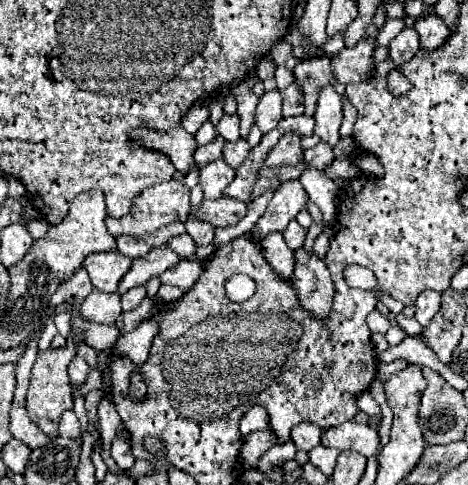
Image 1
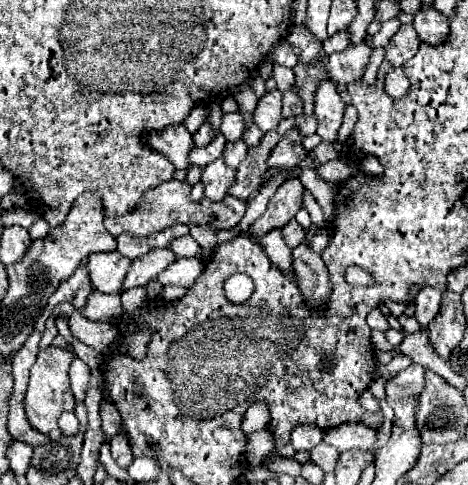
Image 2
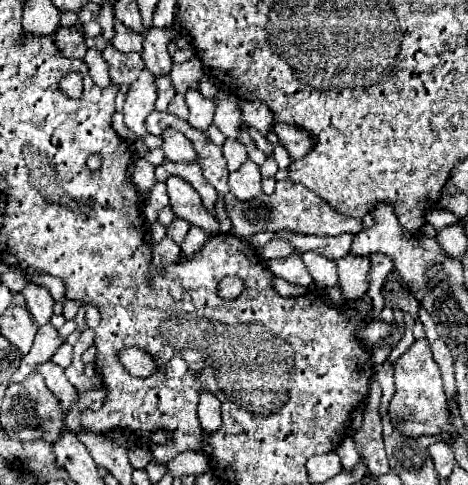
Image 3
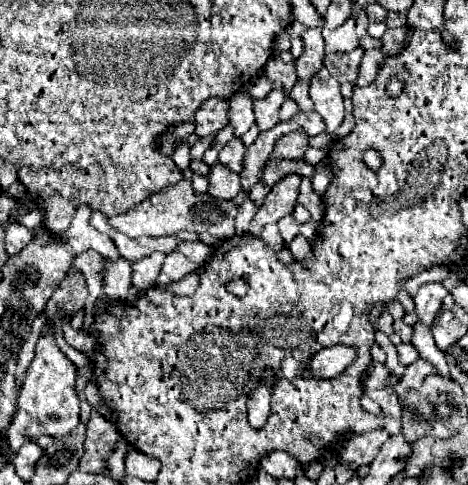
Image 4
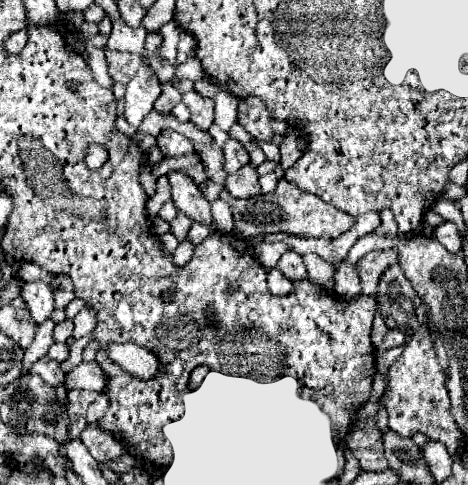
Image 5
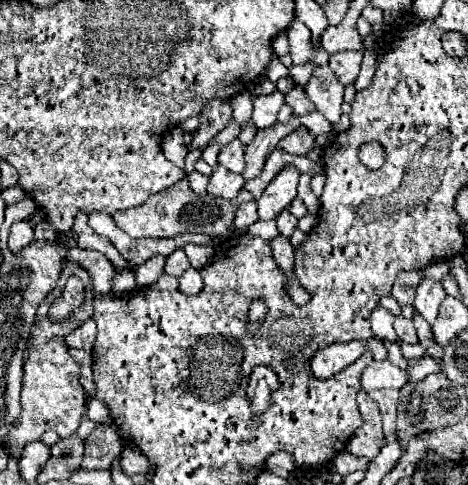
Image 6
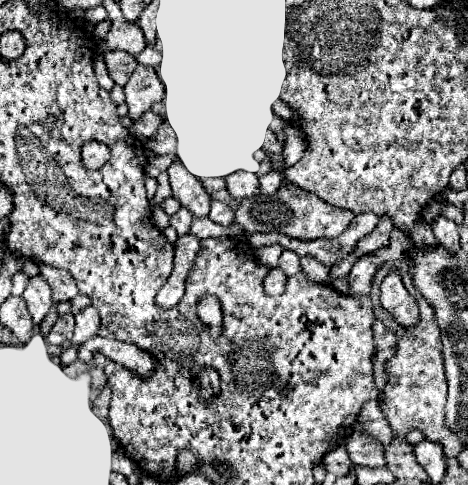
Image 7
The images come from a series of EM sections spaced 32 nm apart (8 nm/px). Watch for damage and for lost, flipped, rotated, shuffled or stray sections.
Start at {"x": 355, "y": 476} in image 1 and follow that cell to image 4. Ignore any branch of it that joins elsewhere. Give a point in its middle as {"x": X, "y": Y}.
{"x": 359, "y": 451}

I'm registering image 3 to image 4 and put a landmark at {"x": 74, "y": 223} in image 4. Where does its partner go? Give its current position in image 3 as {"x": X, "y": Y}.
{"x": 393, "y": 223}

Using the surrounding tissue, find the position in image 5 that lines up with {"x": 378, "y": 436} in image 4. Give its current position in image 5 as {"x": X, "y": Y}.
{"x": 89, "y": 436}

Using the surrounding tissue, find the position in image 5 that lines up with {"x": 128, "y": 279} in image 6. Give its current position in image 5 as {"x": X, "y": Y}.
{"x": 339, "y": 279}

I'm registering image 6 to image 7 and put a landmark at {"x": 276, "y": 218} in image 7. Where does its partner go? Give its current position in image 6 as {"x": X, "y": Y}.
{"x": 191, "y": 218}

